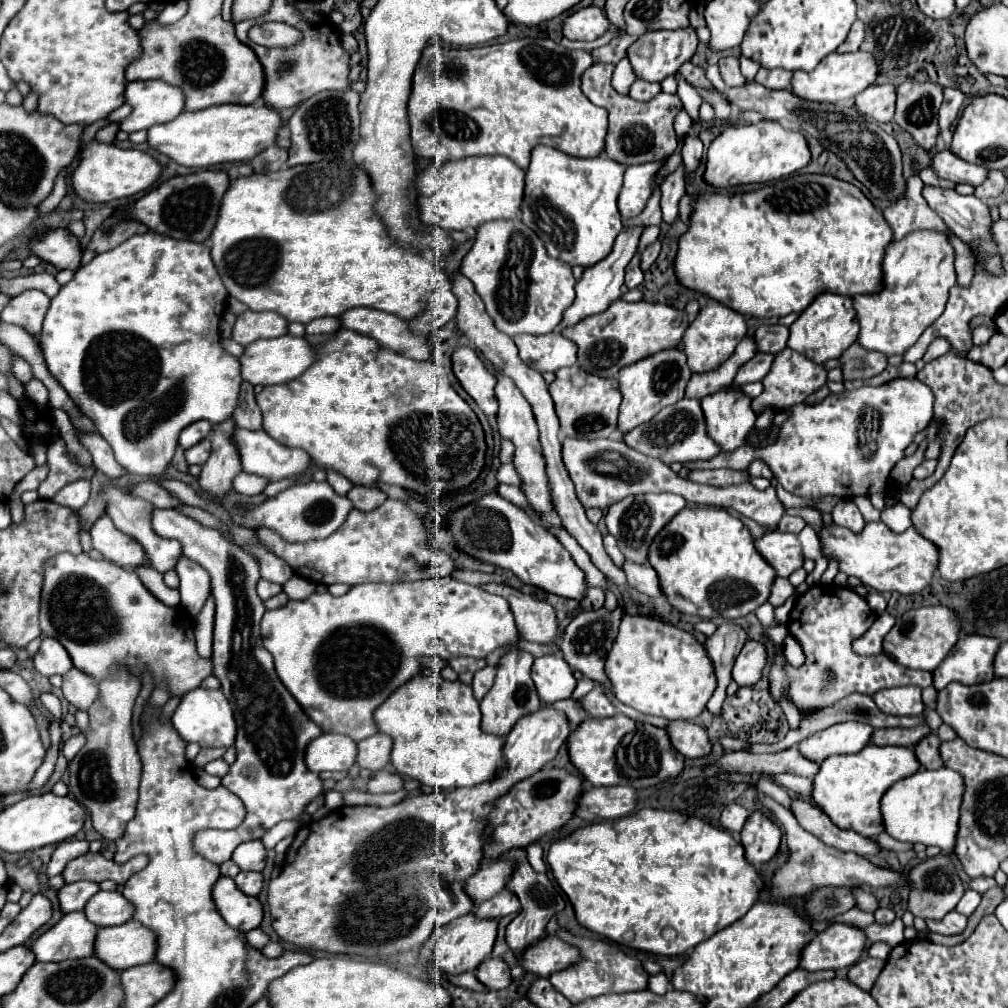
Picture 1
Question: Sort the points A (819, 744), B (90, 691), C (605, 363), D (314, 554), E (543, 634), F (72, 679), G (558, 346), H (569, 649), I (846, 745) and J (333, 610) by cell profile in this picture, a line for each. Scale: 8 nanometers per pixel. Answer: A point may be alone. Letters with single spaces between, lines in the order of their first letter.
A I
B F
C
D
E
G
H
J

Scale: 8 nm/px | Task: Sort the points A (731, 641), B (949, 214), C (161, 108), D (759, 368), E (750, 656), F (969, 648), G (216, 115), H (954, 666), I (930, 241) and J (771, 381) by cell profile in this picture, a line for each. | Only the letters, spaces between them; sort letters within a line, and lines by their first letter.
A
B
C
D
E
F H
G
I
J

